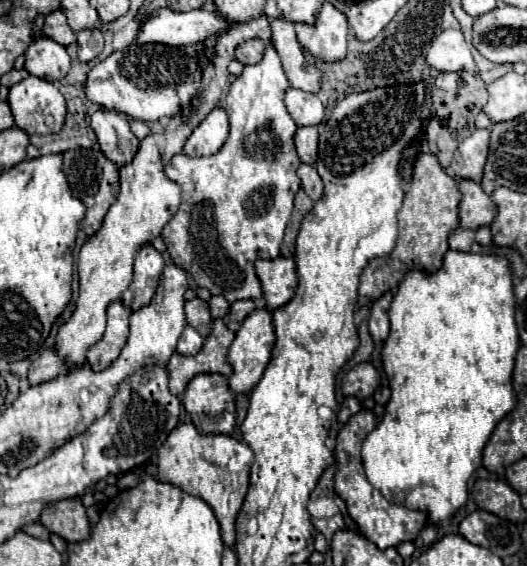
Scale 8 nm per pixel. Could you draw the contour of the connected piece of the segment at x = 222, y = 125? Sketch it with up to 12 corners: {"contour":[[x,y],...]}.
{"contour":[[213,109],[185,143],[185,155],[203,157],[221,149],[229,115]]}

